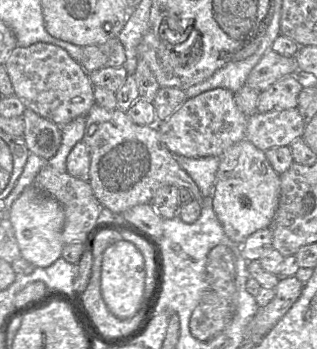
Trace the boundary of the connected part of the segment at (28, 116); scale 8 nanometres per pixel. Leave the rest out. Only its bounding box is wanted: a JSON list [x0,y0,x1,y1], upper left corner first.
[22,108,62,159]

